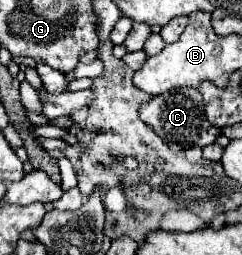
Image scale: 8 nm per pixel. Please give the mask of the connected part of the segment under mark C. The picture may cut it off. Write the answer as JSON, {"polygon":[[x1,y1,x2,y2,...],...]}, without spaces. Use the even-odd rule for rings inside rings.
{"polygon":[[174,87,166,93,162,93,162,95,156,95,148,103,142,103,138,113,140,113,140,119,158,137,162,137,166,143,178,145,182,149,186,149,186,147,206,147,222,135,222,129,210,125,210,121,206,119,202,95,194,87]]}

